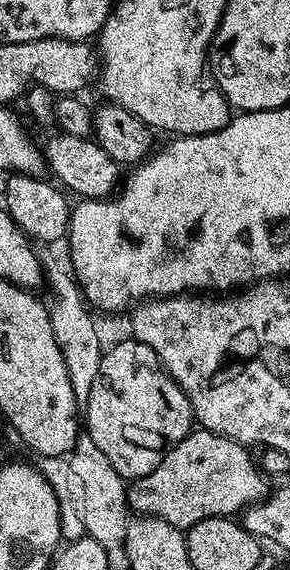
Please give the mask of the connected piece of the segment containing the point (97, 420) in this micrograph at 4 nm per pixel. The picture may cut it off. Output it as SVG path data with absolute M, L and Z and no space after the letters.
M132 338L102 351L99 374L95 374L91 394L83 405L83 424L89 427L91 442L107 454L107 462L129 482L151 474L166 451L195 428L187 394L170 378L155 350Z

